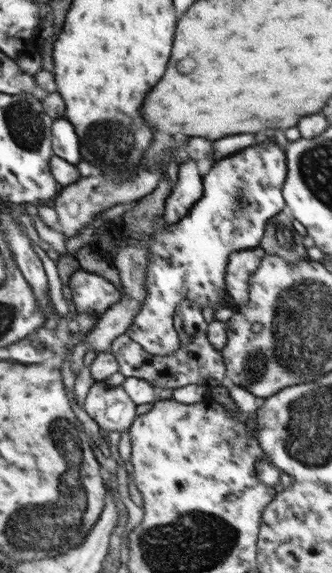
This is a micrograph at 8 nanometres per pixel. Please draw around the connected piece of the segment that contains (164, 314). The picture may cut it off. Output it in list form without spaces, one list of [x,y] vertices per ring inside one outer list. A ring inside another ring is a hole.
[[[275,141],[254,143],[234,154],[230,154],[212,163],[206,175],[201,177],[202,195],[192,205],[190,211],[175,222],[166,224],[164,216],[154,217],[155,231],[148,241],[149,256],[145,270],[146,296],[140,309],[132,318],[126,333],[140,348],[156,356],[170,356],[179,347],[179,336],[173,327],[173,316],[182,301],[192,301],[196,308],[208,307],[213,311],[222,308],[218,295],[225,292],[224,273],[228,255],[234,251],[253,249],[259,246],[264,234],[264,225],[272,216],[281,212],[283,202],[282,189],[287,177],[286,152]]]

